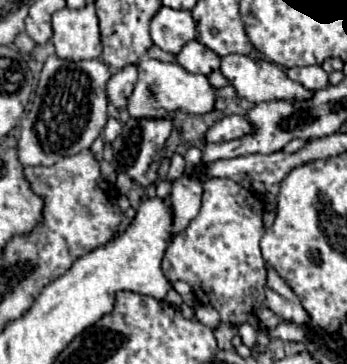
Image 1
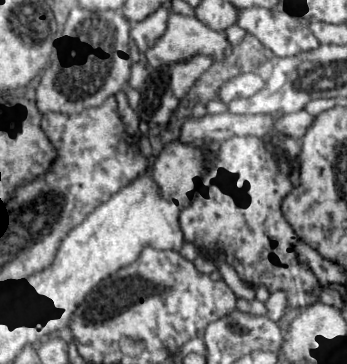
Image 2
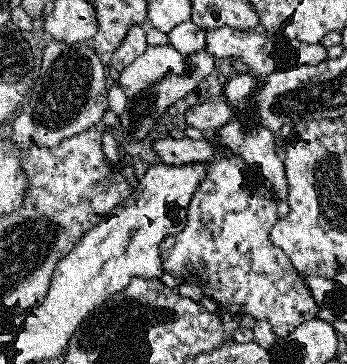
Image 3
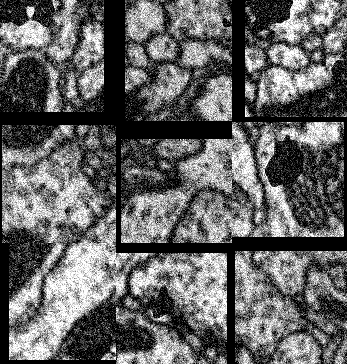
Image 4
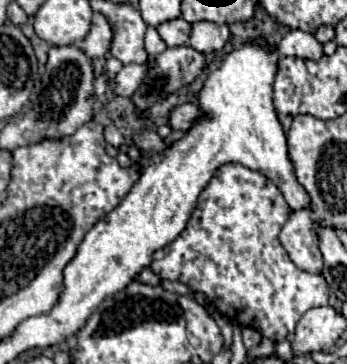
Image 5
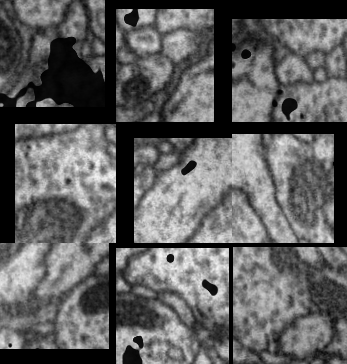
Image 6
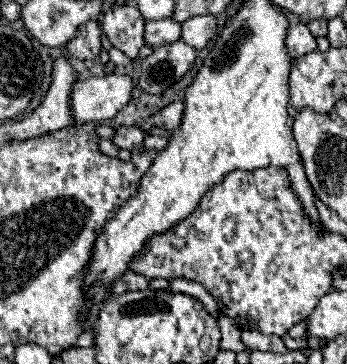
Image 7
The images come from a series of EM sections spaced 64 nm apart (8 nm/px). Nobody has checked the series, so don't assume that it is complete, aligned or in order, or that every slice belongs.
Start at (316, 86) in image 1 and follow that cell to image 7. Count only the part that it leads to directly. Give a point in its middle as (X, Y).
(300, 42)

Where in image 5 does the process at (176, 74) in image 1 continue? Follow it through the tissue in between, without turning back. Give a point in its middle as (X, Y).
(127, 82)

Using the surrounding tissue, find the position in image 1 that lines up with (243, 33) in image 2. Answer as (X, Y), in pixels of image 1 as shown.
(217, 78)

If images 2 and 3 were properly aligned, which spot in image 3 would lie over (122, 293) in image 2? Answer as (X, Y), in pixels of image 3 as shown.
(110, 323)

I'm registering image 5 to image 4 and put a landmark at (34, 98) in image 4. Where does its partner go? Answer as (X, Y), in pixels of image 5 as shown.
(73, 92)

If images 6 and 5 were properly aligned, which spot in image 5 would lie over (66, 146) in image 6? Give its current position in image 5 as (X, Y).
(63, 147)

